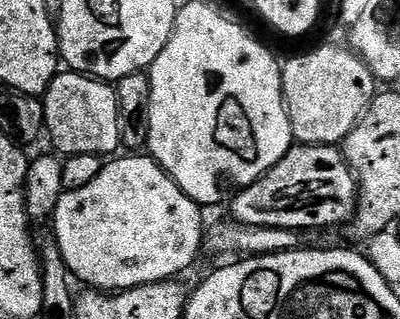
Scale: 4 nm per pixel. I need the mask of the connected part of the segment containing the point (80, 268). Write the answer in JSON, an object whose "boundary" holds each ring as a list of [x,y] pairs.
{"boundary":[[[118,155],[103,164],[100,175],[96,175],[96,179],[92,179],[92,183],[88,183],[88,187],[80,187],[80,191],[63,192],[62,198],[59,199],[54,208],[52,218],[54,233],[52,233],[52,239],[60,247],[60,255],[64,259],[67,270],[77,280],[79,277],[86,284],[86,287],[94,291],[135,289],[141,285],[151,285],[157,281],[168,281],[177,278],[179,275],[182,275],[178,273],[184,272],[197,259],[198,252],[201,254],[204,249],[202,213],[204,213],[203,206],[198,205],[188,195],[184,195],[184,191],[180,191],[178,184],[158,166],[158,162],[153,157],[149,155]]]}

